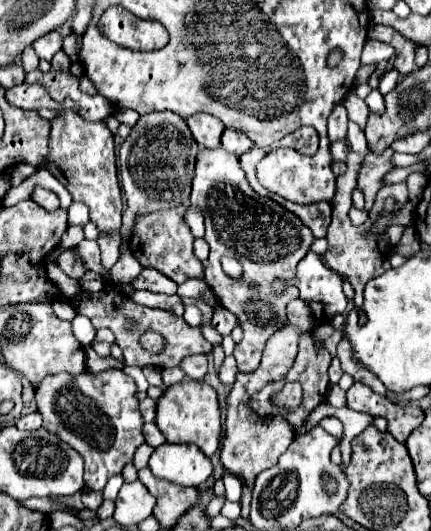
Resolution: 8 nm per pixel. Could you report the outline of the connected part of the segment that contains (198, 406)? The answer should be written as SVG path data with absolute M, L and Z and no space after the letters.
M184 379L184 383L166 387L156 406L156 425L168 443L194 443L206 457L218 449L220 439L220 407L216 391L204 381Z

